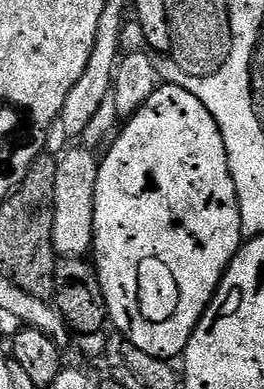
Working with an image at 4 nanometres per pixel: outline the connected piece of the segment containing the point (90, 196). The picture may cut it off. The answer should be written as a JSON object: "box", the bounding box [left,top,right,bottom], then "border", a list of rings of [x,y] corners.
{"box":[53,147,100,258],"border":[[[87,147],[71,149],[64,157],[58,158],[57,179],[55,180],[55,214],[53,215],[53,247],[60,258],[86,258],[95,244],[93,231],[93,207],[100,158],[94,157]]]}

